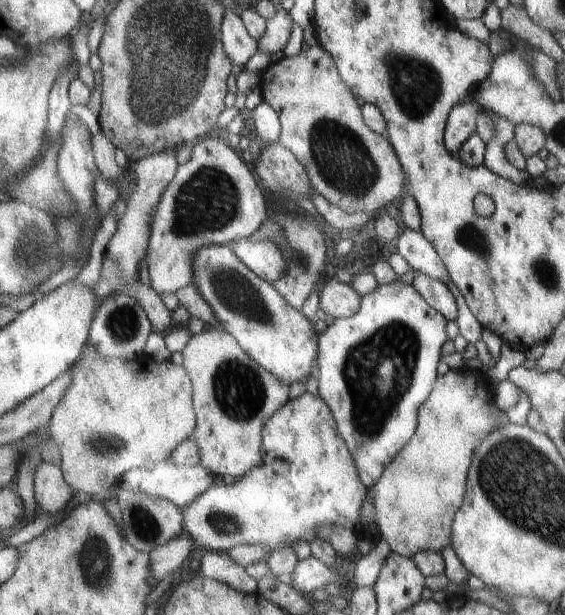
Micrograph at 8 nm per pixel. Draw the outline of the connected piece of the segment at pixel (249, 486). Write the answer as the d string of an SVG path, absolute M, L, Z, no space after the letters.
M305 392L300 397L291 400L285 407L282 407L276 414L267 422L262 434L262 462L259 466L254 467L248 474L238 478L231 485L223 485L223 487L211 487L201 497L198 497L190 506L183 509L184 529L187 530L194 539L195 543L202 546L205 550L213 550L216 552L228 552L235 546L245 544L262 545L270 554L276 551L281 551L283 548L293 548L301 542L307 542L309 545L318 537L318 529L321 526L343 526L351 531L354 531L358 537L369 532L368 527L364 527L361 523L361 507L367 499L369 493L368 487L363 483L360 476L360 471L357 469L356 460L353 459L352 452L348 448L348 443L343 439L343 436L338 430L336 419L329 409L326 401L320 394L313 395Z

